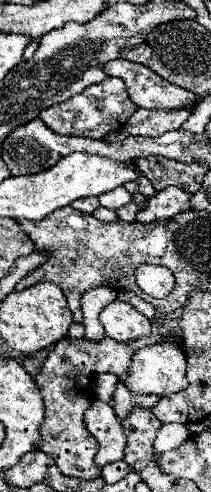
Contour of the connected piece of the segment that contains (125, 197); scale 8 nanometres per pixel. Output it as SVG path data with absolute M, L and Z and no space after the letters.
M116 188L116 190L110 190L110 192L104 192L98 196L100 204L110 208L110 210L118 210L122 206L126 206L128 202L132 202L132 194L126 190L126 188Z

